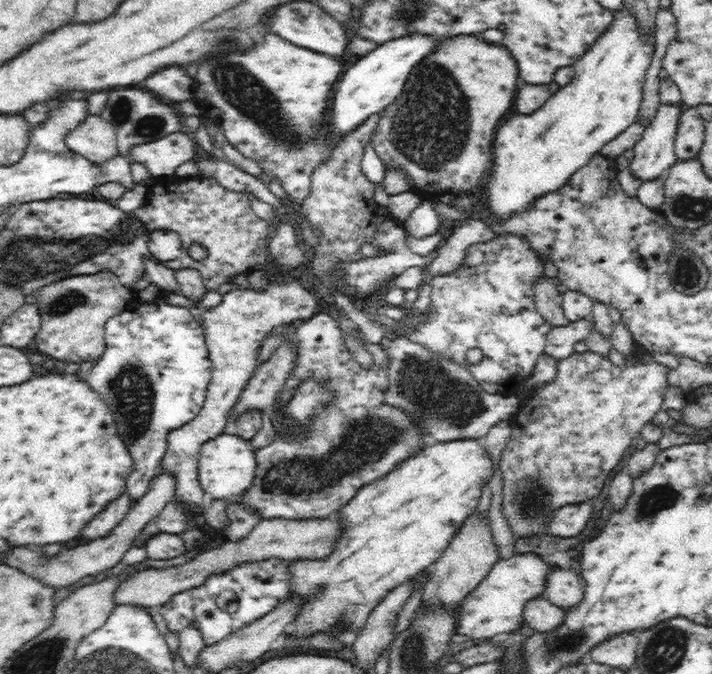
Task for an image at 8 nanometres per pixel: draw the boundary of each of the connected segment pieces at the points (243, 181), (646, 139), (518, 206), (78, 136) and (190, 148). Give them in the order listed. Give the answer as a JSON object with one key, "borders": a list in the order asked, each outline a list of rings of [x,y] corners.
{"borders":[[[[201,159],[197,162],[197,165],[204,177],[213,176],[224,188],[230,189],[231,192],[254,195],[258,201],[270,205],[273,211],[282,206],[281,201],[270,192],[260,178],[243,172],[228,160],[218,159],[216,162],[212,162],[210,159]]],[[[661,104],[640,137],[640,140],[632,146],[633,157],[629,161],[629,171],[633,178],[648,182],[656,180],[658,177],[666,175],[669,167],[676,164],[674,140],[680,118],[680,104],[665,105]]],[[[626,7],[620,8],[620,11],[613,13],[612,22],[608,24],[608,28],[596,39],[596,42],[573,64],[575,73],[572,80],[566,86],[560,87],[543,105],[532,114],[514,114],[508,118],[508,124],[504,124],[504,128],[500,128],[500,136],[496,136],[496,144],[494,144],[494,156],[492,156],[492,172],[488,174],[488,182],[484,186],[485,194],[483,200],[489,204],[489,210],[499,218],[499,220],[510,220],[514,214],[524,214],[536,204],[538,197],[546,196],[550,192],[556,192],[567,180],[589,160],[599,152],[604,144],[614,140],[621,132],[624,132],[631,124],[634,124],[639,115],[641,102],[643,101],[643,88],[646,82],[646,73],[649,69],[655,48],[651,42],[651,36],[648,40],[643,40],[643,36],[639,34],[639,28],[636,28],[636,16],[628,11]]],[[[89,114],[65,139],[70,150],[81,154],[92,165],[101,167],[119,154],[115,128],[101,116]]],[[[178,131],[132,147],[131,158],[142,162],[152,178],[172,177],[178,166],[194,158],[194,143],[190,133]]]]}

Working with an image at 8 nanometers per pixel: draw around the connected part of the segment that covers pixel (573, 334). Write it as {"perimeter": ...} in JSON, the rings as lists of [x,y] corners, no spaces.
{"perimeter":[[[592,317],[582,318],[568,326],[556,326],[548,332],[545,341],[545,354],[551,360],[568,358],[574,353],[574,344],[584,341],[594,331],[595,324]]]}

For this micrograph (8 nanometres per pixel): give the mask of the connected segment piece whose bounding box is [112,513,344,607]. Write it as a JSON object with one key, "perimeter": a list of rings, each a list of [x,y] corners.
{"perimeter":[[[339,515],[326,516],[324,519],[269,519],[258,523],[247,537],[240,541],[230,541],[220,547],[212,547],[200,553],[191,561],[186,561],[178,567],[166,569],[148,569],[138,574],[128,574],[119,588],[116,588],[112,599],[118,605],[140,605],[160,607],[170,600],[178,592],[184,592],[188,588],[200,587],[208,576],[216,572],[227,572],[228,568],[236,567],[236,564],[248,563],[250,560],[278,559],[324,559],[336,540],[340,538],[340,532],[344,532],[344,526],[340,523]]]}

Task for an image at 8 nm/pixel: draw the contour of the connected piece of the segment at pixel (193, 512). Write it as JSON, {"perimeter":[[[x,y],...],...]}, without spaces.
{"perimeter":[[[270,274],[270,280],[272,280],[272,286],[264,292],[234,290],[224,293],[224,300],[220,306],[206,310],[202,314],[204,326],[206,326],[205,343],[208,359],[212,365],[211,380],[207,386],[204,406],[197,413],[196,418],[180,428],[175,428],[167,435],[166,452],[157,469],[158,475],[167,474],[174,477],[176,488],[174,488],[172,501],[184,504],[191,520],[200,520],[204,512],[202,498],[205,492],[198,480],[200,451],[204,443],[224,433],[234,405],[238,402],[246,382],[258,367],[256,350],[262,344],[260,340],[264,340],[274,326],[280,326],[280,324],[290,326],[290,322],[294,320],[301,323],[304,318],[312,318],[317,313],[318,302],[314,300],[312,294],[308,294],[308,290],[302,288],[300,282],[278,276],[278,274]]]}

